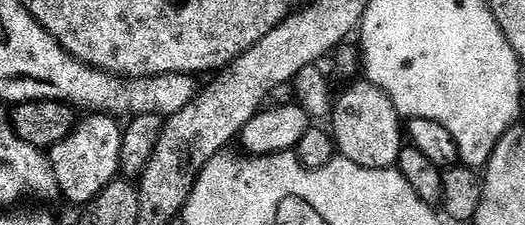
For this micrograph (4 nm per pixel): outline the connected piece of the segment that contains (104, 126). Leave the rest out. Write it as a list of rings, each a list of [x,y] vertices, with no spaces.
[[[95,113],[76,124],[73,132],[49,151],[51,174],[55,177],[58,192],[63,192],[73,204],[86,207],[100,191],[120,176],[119,160],[123,129],[114,116]]]

